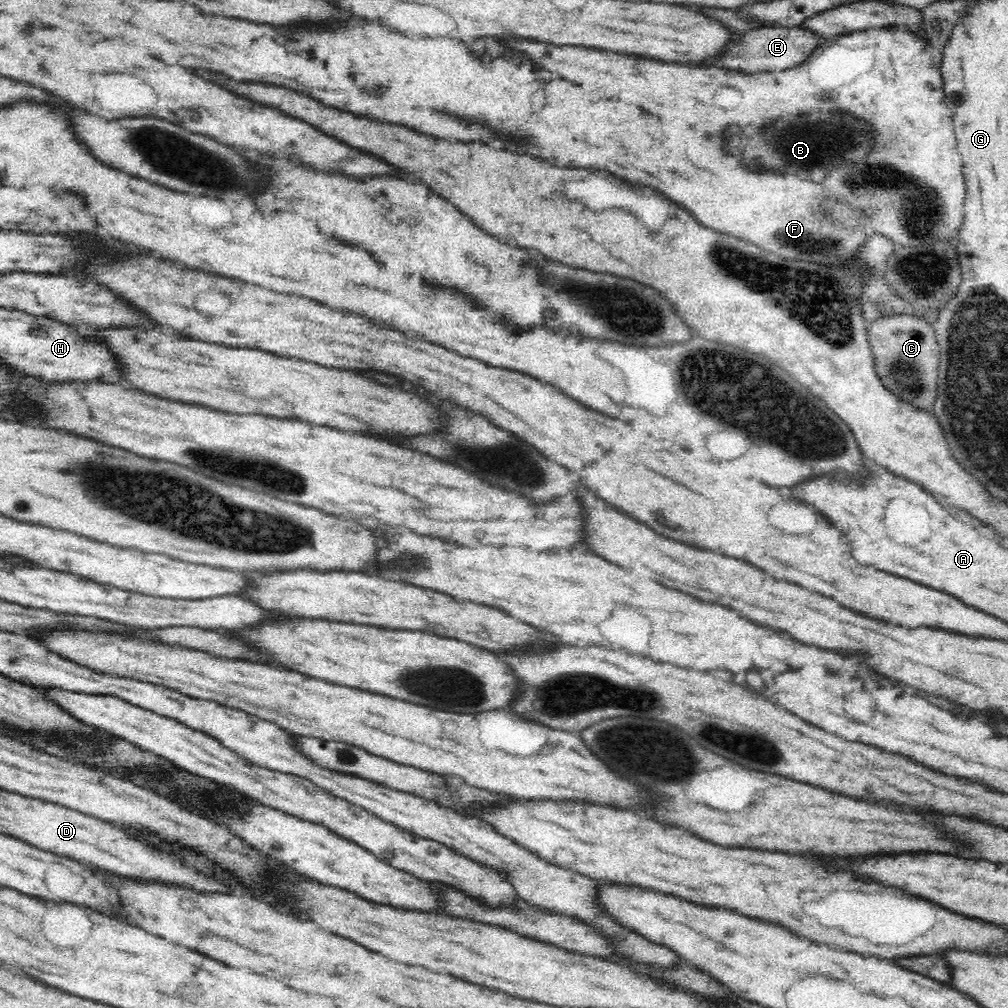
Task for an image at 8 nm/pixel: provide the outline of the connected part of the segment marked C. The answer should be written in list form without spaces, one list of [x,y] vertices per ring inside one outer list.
[[[905,314],[867,324],[868,342],[876,359],[876,371],[884,385],[902,401],[911,402],[927,411],[932,411],[936,400],[939,374],[938,356],[932,354],[938,348],[932,328],[926,318]]]

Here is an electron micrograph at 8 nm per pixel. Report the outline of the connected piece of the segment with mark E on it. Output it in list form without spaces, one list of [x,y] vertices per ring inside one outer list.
[[[764,26],[744,32],[743,38],[736,38],[732,44],[731,51],[728,54],[724,54],[724,58],[712,63],[706,63],[706,67],[728,68],[729,70],[748,72],[748,74],[787,70],[806,62],[825,40],[828,39],[808,28]]]

